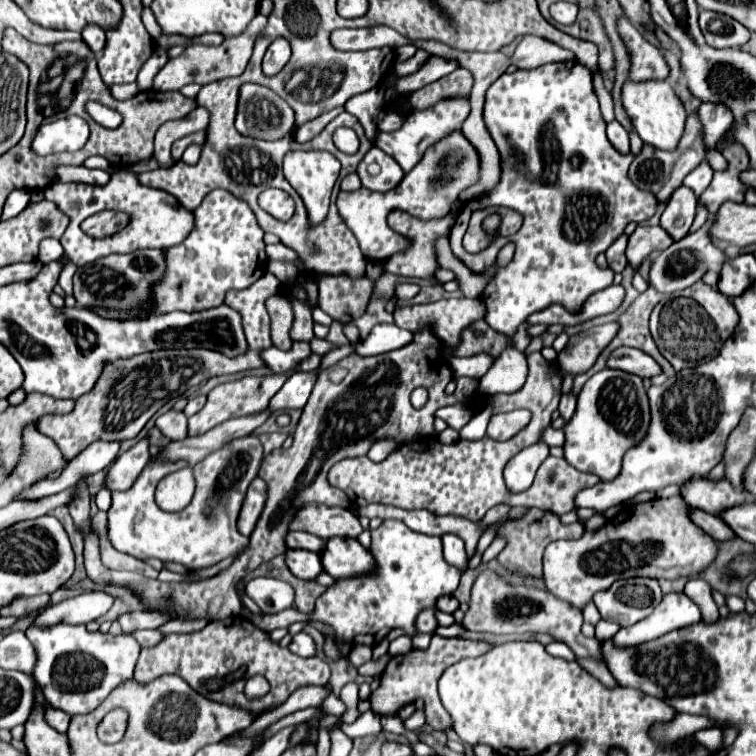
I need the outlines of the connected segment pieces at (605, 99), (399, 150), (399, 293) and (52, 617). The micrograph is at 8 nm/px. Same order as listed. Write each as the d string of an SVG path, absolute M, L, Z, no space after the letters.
M598 93L598 101L600 101L600 109L602 109L602 115L604 115L604 121L610 123L614 119L614 107L612 107L610 93Z
M448 97L448 99L432 105L430 109L412 111L410 117L404 121L404 125L398 131L380 133L376 139L376 147L380 147L390 157L394 157L400 163L400 167L404 169L404 173L408 173L424 157L428 147L436 145L440 139L448 137L450 133L460 131L468 113L470 113L470 99L468 97Z
M398 283L396 289L394 289L394 295L396 295L396 299L406 301L406 299L412 299L418 291L420 291L418 285L412 285L412 283Z
M88 591L78 597L66 599L58 605L46 607L40 617L36 619L38 625L54 625L54 623L72 623L72 625L86 625L108 613L112 607L114 597L104 591Z

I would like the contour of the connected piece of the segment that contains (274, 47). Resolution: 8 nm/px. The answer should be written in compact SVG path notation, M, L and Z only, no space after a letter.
M284 37L274 39L270 43L270 47L266 49L266 55L264 55L264 61L262 61L262 71L266 75L276 75L288 63L288 57L291 57L291 54L290 43Z

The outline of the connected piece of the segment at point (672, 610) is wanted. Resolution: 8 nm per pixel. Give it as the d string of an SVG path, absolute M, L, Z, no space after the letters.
M668 593L654 609L654 613L650 613L646 619L630 627L622 627L614 635L614 643L618 647L640 645L656 637L662 637L674 629L694 625L700 619L702 619L700 609L692 599L688 599L684 593Z

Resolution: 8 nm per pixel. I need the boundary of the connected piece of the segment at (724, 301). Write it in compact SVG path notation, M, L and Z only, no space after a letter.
M696 281L684 291L670 293L654 307L650 315L650 333L660 353L676 371L680 371L714 359L722 343L734 333L736 323L738 313L732 301L704 281Z

